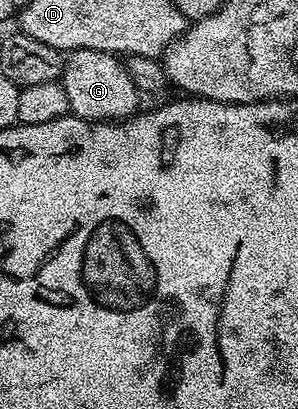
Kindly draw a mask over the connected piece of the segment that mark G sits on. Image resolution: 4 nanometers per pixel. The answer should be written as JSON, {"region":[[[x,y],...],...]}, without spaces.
{"region":[[[98,48],[73,50],[67,55],[62,81],[68,97],[68,109],[87,122],[119,122],[141,109],[142,95],[130,76],[127,65],[117,55]]]}

